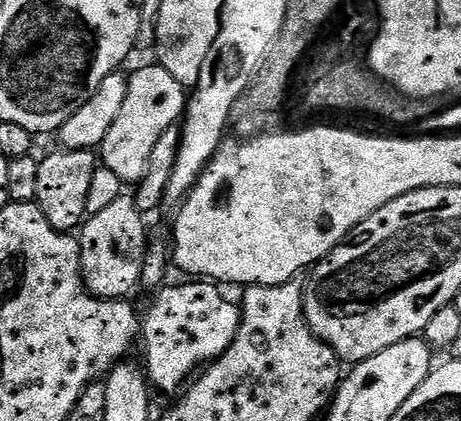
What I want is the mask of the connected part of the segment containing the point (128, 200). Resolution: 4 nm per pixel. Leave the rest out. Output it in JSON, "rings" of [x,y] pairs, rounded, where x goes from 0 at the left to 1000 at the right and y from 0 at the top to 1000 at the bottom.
{"rings":[[[269,461],[252,470],[217,508],[193,515],[176,534],[174,577],[178,582],[178,658],[187,686],[219,713],[269,713],[289,705],[289,694],[308,675],[308,644],[317,629],[321,568],[317,570],[317,532],[312,508],[299,494],[299,477],[289,463]]]}

